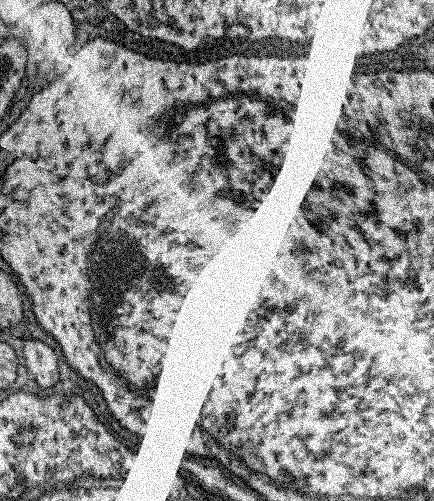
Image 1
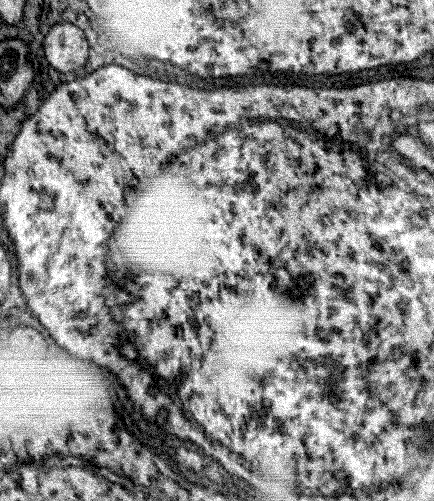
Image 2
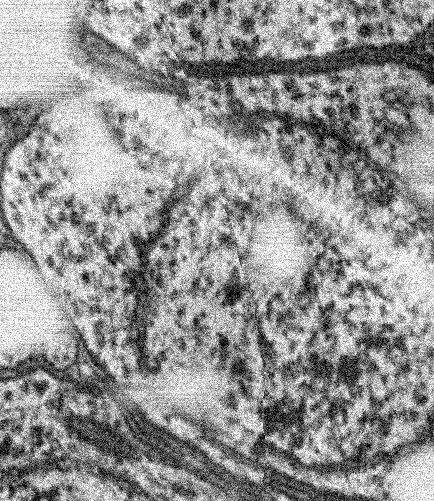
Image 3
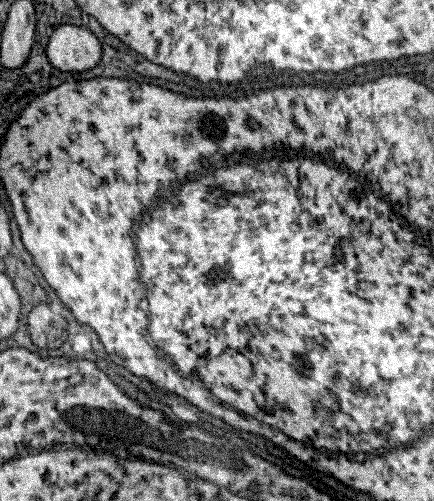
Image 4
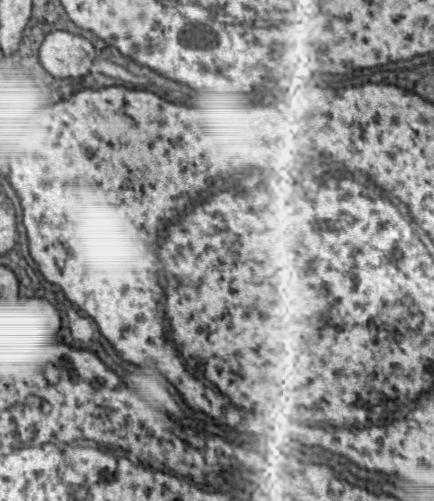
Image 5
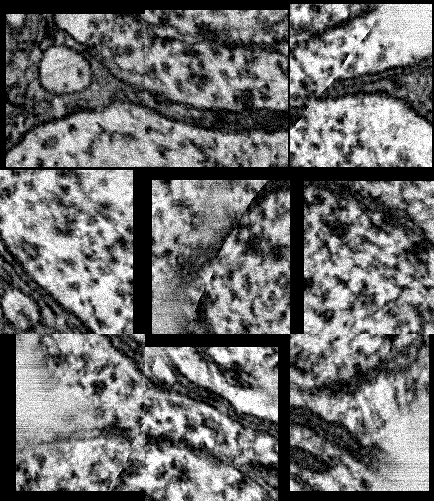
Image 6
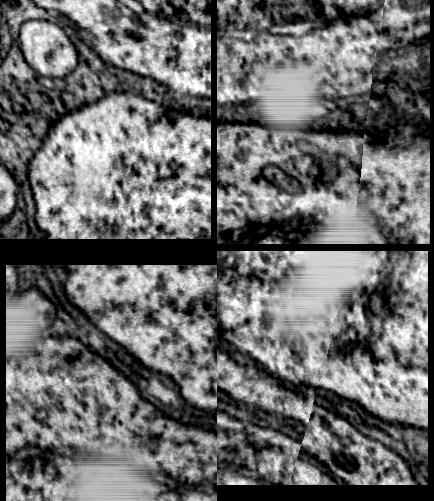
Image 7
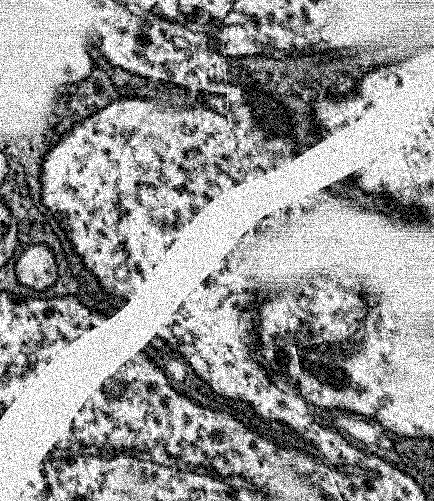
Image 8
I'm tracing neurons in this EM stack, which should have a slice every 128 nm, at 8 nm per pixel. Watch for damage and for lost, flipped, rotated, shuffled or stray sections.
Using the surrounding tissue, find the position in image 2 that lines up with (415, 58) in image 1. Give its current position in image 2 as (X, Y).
(420, 63)

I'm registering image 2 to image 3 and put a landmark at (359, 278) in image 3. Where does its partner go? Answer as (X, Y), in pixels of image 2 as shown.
(352, 287)

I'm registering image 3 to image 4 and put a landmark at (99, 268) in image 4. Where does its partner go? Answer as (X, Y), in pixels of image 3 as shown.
(118, 289)

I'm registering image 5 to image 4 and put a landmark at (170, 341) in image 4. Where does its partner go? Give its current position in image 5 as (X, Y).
(170, 347)

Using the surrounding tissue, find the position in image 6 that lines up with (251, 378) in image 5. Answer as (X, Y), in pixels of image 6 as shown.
(243, 369)

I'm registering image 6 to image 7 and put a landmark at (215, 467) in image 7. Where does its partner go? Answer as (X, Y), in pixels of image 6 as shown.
(201, 419)

